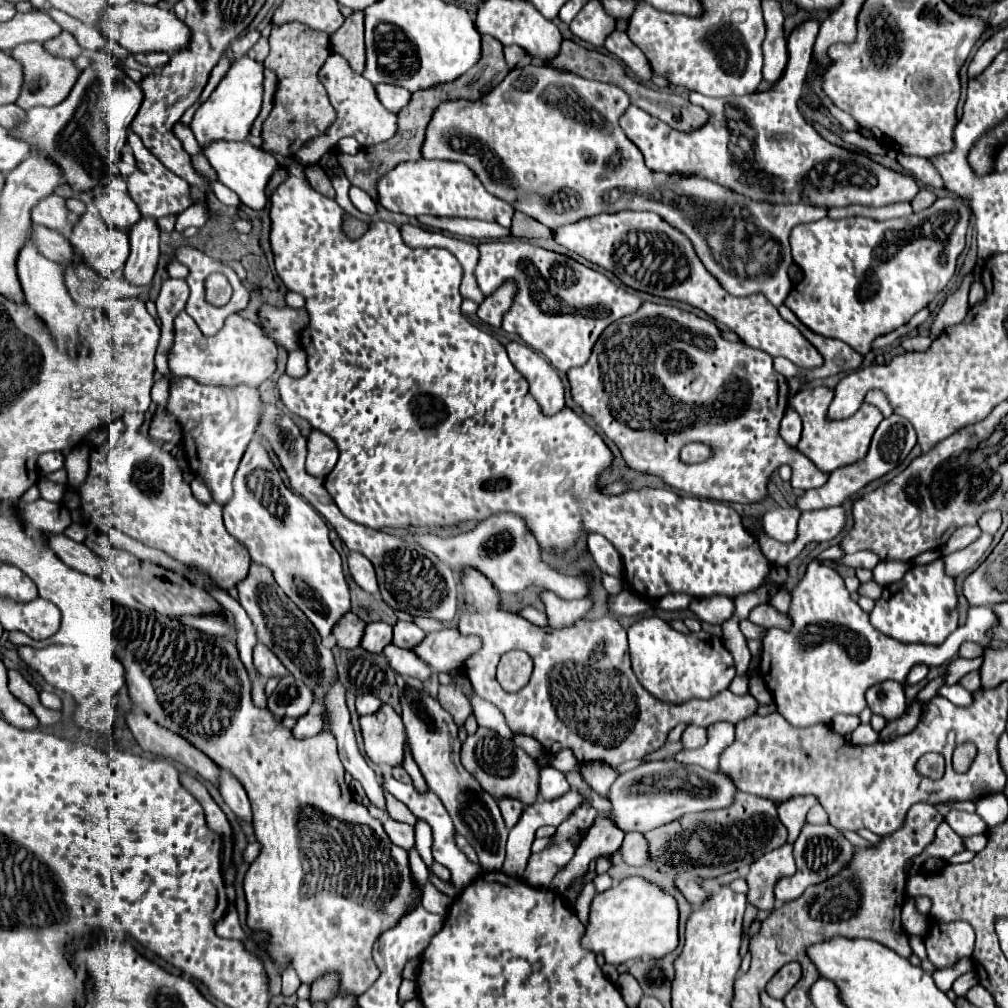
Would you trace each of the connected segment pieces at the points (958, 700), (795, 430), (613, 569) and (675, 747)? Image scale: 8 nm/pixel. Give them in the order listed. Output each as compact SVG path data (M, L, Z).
M940 687L938 689L940 697L950 699L954 705L970 705L970 693L964 687Z
M788 409L780 423L780 435L788 445L796 445L800 441L800 433L802 433L802 423L800 423L798 413Z
M590 533L588 535L588 549L596 561L596 565L600 567L600 571L614 575L614 577L622 577L624 565L622 565L622 557L620 553L614 549L614 545L610 545L610 541L598 533Z
M676 741L676 743L666 743L660 751L654 751L654 753L650 753L650 755L646 755L646 757L644 757L644 761L666 759L666 757L672 757L672 755L674 755L674 753L678 753L678 751L682 751L682 743L680 743L680 741Z

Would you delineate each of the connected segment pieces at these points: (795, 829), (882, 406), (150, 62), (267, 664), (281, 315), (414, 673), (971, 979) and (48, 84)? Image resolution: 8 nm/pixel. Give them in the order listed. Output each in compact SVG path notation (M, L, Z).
M794 797L788 799L784 803L780 803L777 807L778 819L782 821L782 825L788 829L788 843L794 843L802 825L806 823L806 813L812 805L816 805L816 797Z
M872 389L872 391L868 391L864 401L868 401L868 403L876 405L876 407L882 411L882 415L884 415L884 417L890 417L890 415L892 415L890 401L888 401L888 397L886 397L886 395L884 395L880 389Z
M140 53L140 55L136 55L136 59L142 65L148 65L152 69L160 69L162 65L166 65L166 61L170 59L170 55L168 53Z
M256 643L254 653L252 653L252 661L254 661L256 671L262 677L266 677L266 679L270 679L270 677L284 677L288 673L286 667L278 661L278 657L274 657L274 653L266 645L262 645L262 643Z
M263 305L260 311L262 319L262 329L266 335L270 335L276 343L284 345L288 352L294 351L299 347L299 334L302 327L306 327L309 321L306 309L282 309Z
M386 645L382 655L388 659L390 667L396 669L404 677L418 677L420 681L426 681L430 677L430 669L424 661L418 661L410 649L402 649L396 645Z
M964 973L964 975L960 975L960 977L954 981L952 991L954 991L958 997L964 997L966 991L968 991L972 985L976 985L976 983L978 983L976 973Z
M34 47L34 57L14 57L22 67L24 67L24 83L22 83L22 91L20 97L16 99L16 105L22 107L24 111L28 111L30 107L36 105L44 105L44 107L54 107L58 103L62 103L70 89L74 87L80 69L76 69L72 59L64 59L64 57L56 57L52 53L48 53L44 47Z

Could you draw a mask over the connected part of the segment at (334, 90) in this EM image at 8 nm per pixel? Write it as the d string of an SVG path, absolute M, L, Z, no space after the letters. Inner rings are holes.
M332 53L326 63L322 65L320 73L318 73L318 79L320 83L326 87L328 91L328 97L330 97L330 103L332 107L336 109L336 121L330 125L330 129L326 129L322 135L306 141L306 145L302 145L302 149L298 149L296 157L302 161L302 165L316 165L320 161L320 157L324 153L328 153L338 139L342 137L356 137L358 143L364 147L364 145L376 145L376 143L382 143L386 139L390 139L394 135L394 129L396 129L396 115L390 113L384 105L380 105L376 93L374 93L374 85L364 79L362 75L354 73L352 67L348 65L348 61L338 55L338 53Z

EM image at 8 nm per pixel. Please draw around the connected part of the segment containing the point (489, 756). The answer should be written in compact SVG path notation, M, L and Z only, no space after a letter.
M478 727L478 731L468 737L462 745L462 765L468 773L476 777L480 787L494 799L512 797L524 805L532 805L538 799L538 765L536 761L518 745L502 739L496 731Z

